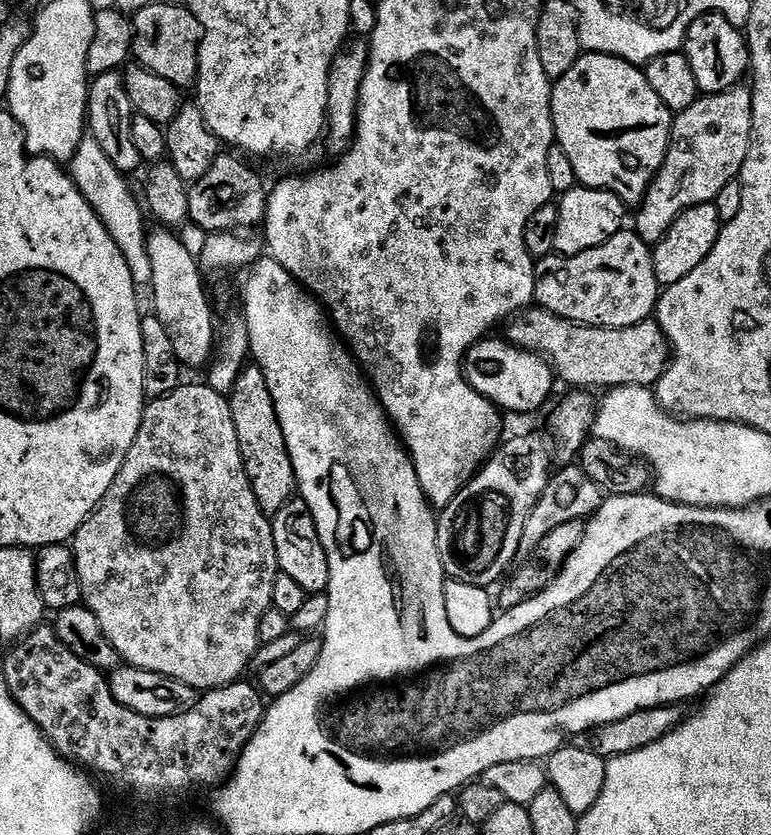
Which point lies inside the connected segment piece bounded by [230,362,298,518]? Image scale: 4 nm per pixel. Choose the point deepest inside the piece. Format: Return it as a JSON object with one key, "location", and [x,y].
{"location":[268,464]}

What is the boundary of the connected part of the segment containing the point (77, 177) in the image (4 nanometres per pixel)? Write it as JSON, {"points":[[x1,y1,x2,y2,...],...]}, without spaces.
{"points":[[85,138,70,162,70,175,80,193,86,198,86,202,90,202,90,206,106,226,110,238,114,238,114,242,118,242,118,250,122,250,122,254,130,266,130,274,134,278,137,289,147,289,151,285,152,274,150,254,148,253,149,229,144,228,146,212,137,193,135,196,131,186,124,181,127,180,125,173,119,172,110,162,110,158,106,158,106,154,102,154,96,140]]}

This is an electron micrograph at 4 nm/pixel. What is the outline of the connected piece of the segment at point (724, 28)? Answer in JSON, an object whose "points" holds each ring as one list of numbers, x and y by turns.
{"points":[[707,12,688,27,682,51,690,62,690,70,694,70,694,82,698,82,703,95,713,96,715,92,735,88,743,81,740,80,743,76,745,79,749,75,750,53,745,33,717,12]]}

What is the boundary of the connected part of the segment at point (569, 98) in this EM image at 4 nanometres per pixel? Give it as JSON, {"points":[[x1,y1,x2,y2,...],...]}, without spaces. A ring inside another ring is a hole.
{"points":[[585,51,578,58,578,62,574,62,574,66,570,66,570,70,566,70,566,74,562,74,562,78,552,85,552,121,556,131,555,143,562,150,566,150,566,158,570,158,570,162,574,166,577,181,585,188,597,188,618,194,618,198,622,198,622,202,626,206,639,206,644,200,649,186,654,182,658,170,662,170,672,137,673,119,673,112,662,102,662,98,658,98,658,94,654,94,654,90,650,87,647,78,644,77,643,71,637,65,626,62,617,56]]}

